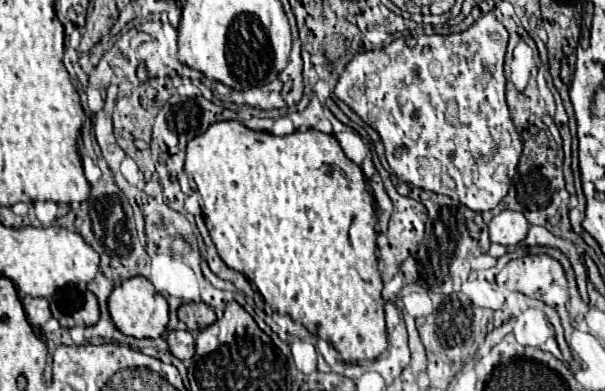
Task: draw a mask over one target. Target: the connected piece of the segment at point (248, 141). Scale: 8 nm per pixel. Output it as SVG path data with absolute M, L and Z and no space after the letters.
M236 120L216 122L204 134L200 134L188 142L184 170L186 170L186 174L190 174L194 178L196 188L202 196L204 222L208 226L208 232L212 236L212 242L216 244L220 258L226 262L228 268L242 272L252 284L256 284L256 288L264 296L266 304L274 312L288 314L294 322L304 324L314 336L326 338L340 352L342 360L376 360L386 350L388 340L386 340L386 326L384 326L384 300L380 294L382 278L376 268L376 222L378 222L378 216L374 212L374 198L366 190L366 182L364 182L364 174L362 174L360 166L356 166L352 160L346 158L338 140L332 134L322 134L318 130L304 130L304 132L294 132L290 136L278 138L268 132L254 132Z

